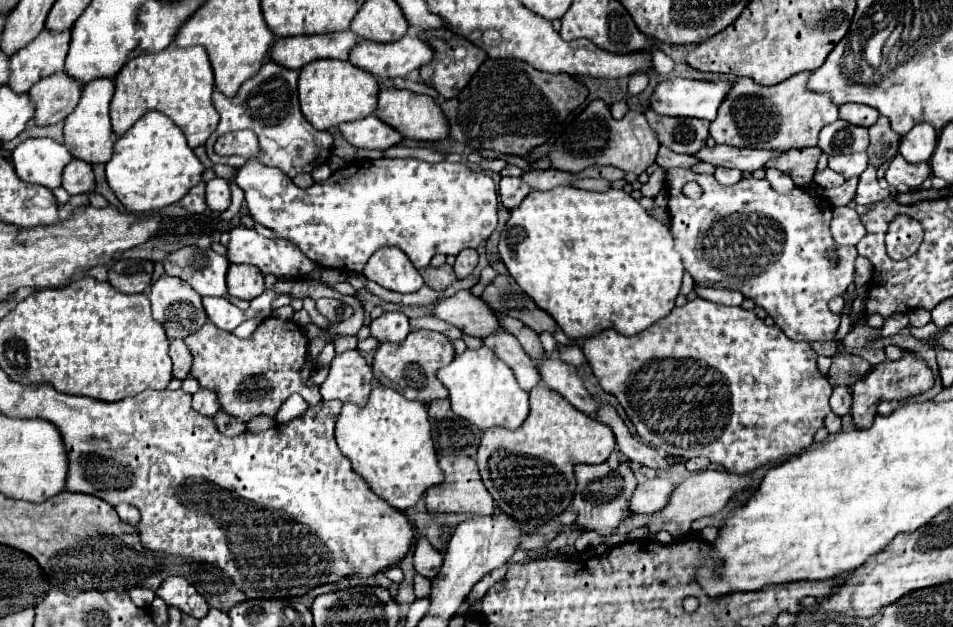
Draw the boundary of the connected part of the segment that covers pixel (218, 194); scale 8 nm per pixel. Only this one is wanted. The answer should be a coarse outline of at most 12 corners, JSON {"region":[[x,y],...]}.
{"region":[[227,180],[207,182],[207,206],[225,212],[231,202]]}

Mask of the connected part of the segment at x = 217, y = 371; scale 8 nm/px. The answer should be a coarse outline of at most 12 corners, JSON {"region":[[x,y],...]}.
{"region":[[265,318],[247,340],[207,322],[185,344],[193,378],[245,422],[275,416],[309,340]]}

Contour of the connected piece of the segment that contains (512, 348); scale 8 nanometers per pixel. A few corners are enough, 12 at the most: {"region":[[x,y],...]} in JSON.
{"region":[[505,330],[483,344],[495,350],[517,376],[523,390],[539,382],[535,362]]}

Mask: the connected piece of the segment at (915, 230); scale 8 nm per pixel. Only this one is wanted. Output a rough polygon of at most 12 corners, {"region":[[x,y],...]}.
{"region":[[897,216],[885,246],[893,260],[909,258],[923,240],[919,222]]}

